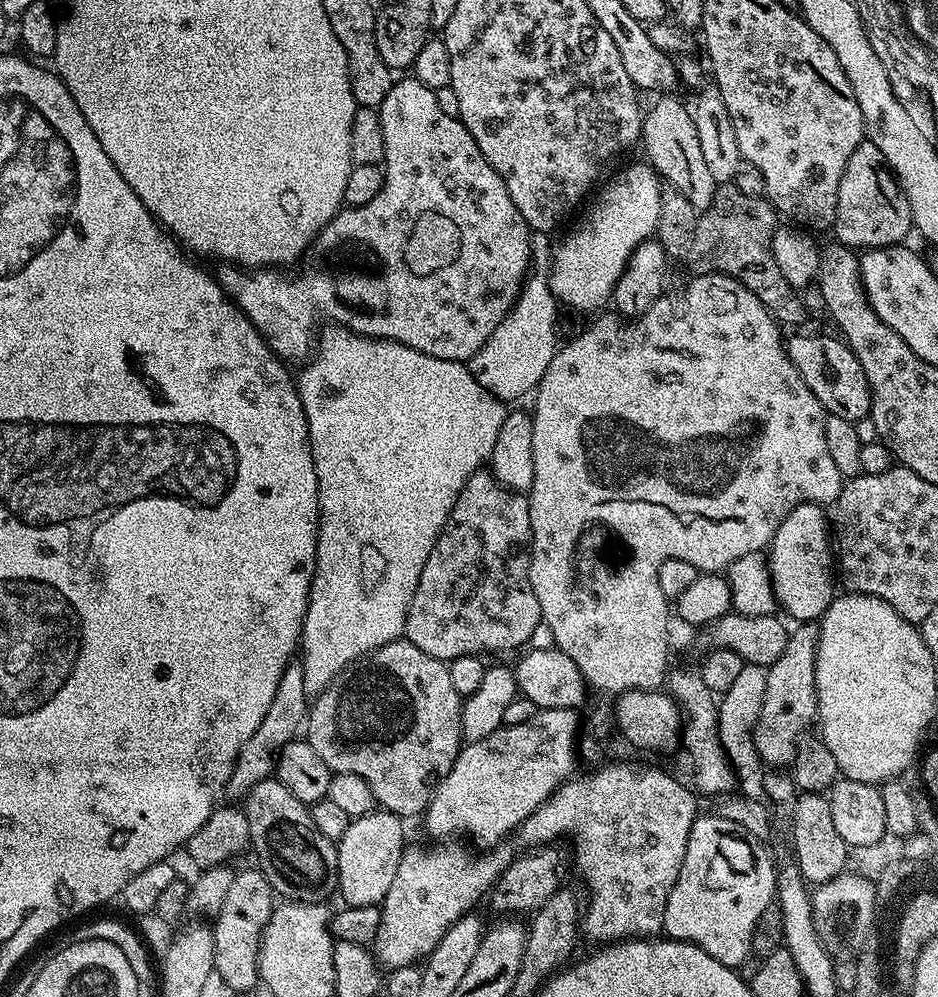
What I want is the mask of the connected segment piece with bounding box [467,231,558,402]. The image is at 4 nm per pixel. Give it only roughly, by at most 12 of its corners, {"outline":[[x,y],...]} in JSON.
{"outline":[[530,236],[516,305],[467,361],[497,400],[535,393],[558,347],[554,244]]}

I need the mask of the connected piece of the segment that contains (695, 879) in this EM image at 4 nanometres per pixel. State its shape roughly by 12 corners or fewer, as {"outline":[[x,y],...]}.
{"outline":[[697,815],[663,935],[739,969],[778,868]]}

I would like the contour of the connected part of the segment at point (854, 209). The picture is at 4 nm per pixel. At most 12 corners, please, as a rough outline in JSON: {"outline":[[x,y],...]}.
{"outline":[[874,142],[850,154],[835,239],[891,248],[913,231],[900,182]]}

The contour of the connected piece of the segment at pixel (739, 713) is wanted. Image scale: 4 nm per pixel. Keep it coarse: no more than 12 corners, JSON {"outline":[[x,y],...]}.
{"outline":[[745,664],[718,704],[720,745],[741,793],[764,790],[754,746],[766,670]]}

